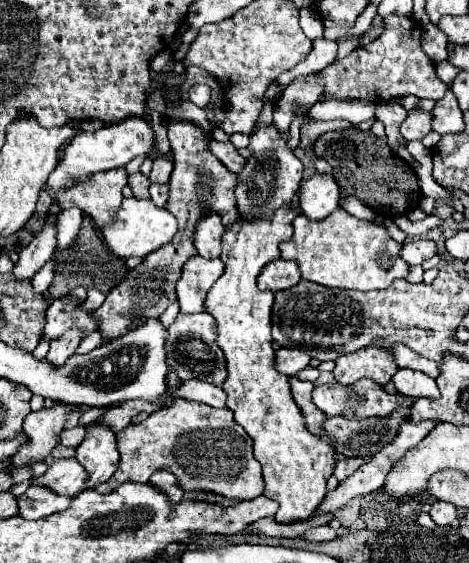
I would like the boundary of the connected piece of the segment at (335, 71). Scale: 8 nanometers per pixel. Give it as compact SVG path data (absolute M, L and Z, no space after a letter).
M385 16L383 32L371 44L355 48L347 58L333 62L323 70L325 92L337 100L361 98L369 102L389 102L393 98L417 96L439 100L447 92L447 84L437 78L435 64L421 50L419 24L409 16Z

